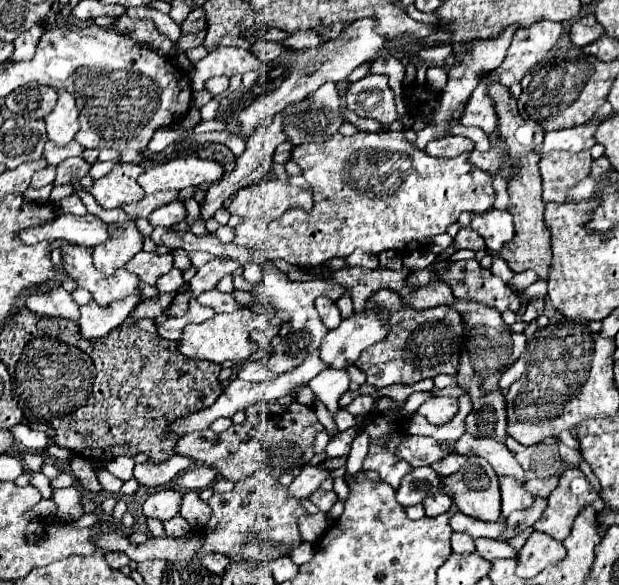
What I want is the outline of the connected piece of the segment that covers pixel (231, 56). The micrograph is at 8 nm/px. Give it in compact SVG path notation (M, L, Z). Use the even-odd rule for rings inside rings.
M217 48L195 64L193 74L191 74L191 86L193 86L193 90L201 90L203 84L211 76L231 78L235 74L245 74L249 70L257 70L259 66L261 66L259 58L249 50Z

